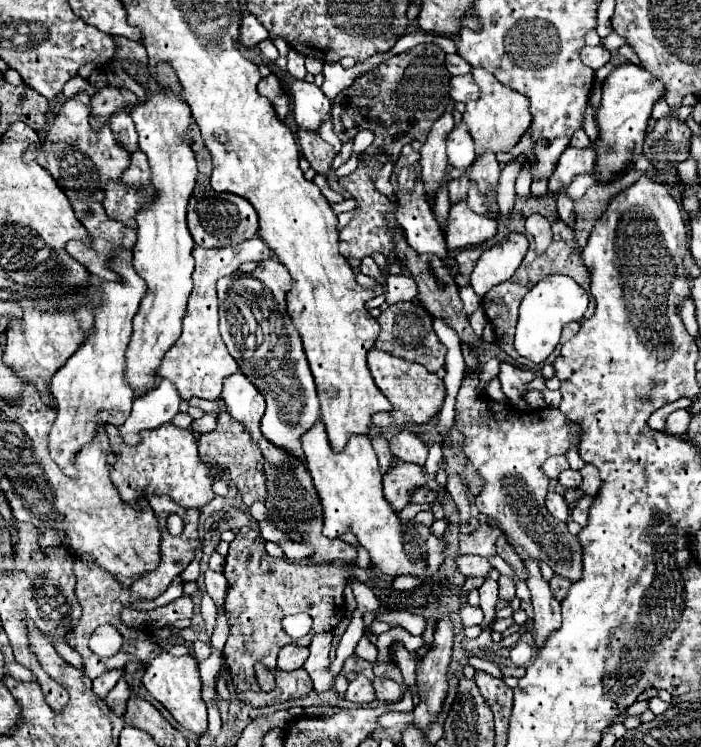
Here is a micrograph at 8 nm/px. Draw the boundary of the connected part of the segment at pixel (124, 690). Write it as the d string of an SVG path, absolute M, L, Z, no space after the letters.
M119 678L119 682L115 684L115 688L107 694L105 702L109 704L109 708L111 708L115 714L123 716L127 700L129 700L129 684L125 682L125 678Z

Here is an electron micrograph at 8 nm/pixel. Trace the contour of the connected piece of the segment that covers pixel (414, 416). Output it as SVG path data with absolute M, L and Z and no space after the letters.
M371 348L367 352L367 362L369 362L375 384L393 404L391 412L373 414L373 424L377 424L377 426L425 424L435 412L441 410L441 404L445 398L445 384L437 374L429 372L423 364L409 362L405 358L399 358L399 356L391 356L389 352L383 352L379 348Z

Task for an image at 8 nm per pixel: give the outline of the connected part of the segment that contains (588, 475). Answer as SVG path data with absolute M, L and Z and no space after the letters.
M585 464L579 472L581 472L581 476L583 476L583 482L581 482L579 488L581 488L587 496L597 496L599 488L601 488L599 470L597 470L593 464Z

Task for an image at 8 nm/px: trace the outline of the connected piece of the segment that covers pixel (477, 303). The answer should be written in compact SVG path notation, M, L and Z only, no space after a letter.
M471 286L459 288L459 296L461 296L463 304L465 304L465 314L467 314L467 316L471 316L477 308L481 308L481 298L473 292Z

